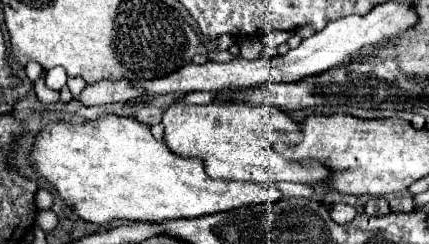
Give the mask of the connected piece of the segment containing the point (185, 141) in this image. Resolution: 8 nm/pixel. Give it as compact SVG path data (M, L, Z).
M174 102L164 112L162 124L164 142L170 148L170 152L174 152L180 158L198 158L204 164L204 170L210 178L224 178L236 182L248 180L260 184L276 184L282 180L300 184L320 184L324 176L328 176L328 170L322 164L296 164L276 154L276 150L272 148L276 140L266 134L284 130L288 132L288 140L298 140L296 122L276 106L254 106L250 102L198 106Z

